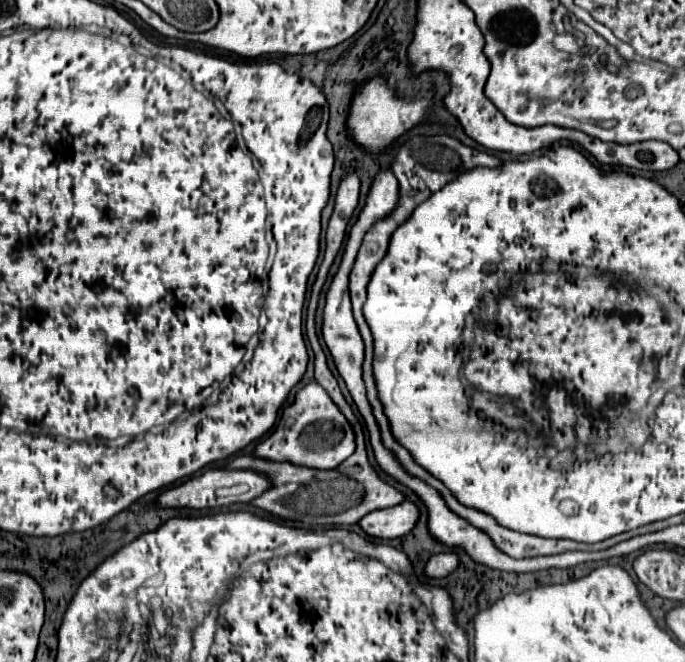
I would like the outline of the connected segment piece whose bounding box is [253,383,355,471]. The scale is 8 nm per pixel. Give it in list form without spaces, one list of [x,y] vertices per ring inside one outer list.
[[[309,383],[297,391],[295,401],[283,409],[277,429],[261,441],[253,455],[267,461],[287,461],[299,467],[329,471],[339,467],[355,451],[355,435],[343,413],[335,407],[329,395],[323,393],[323,387]]]

